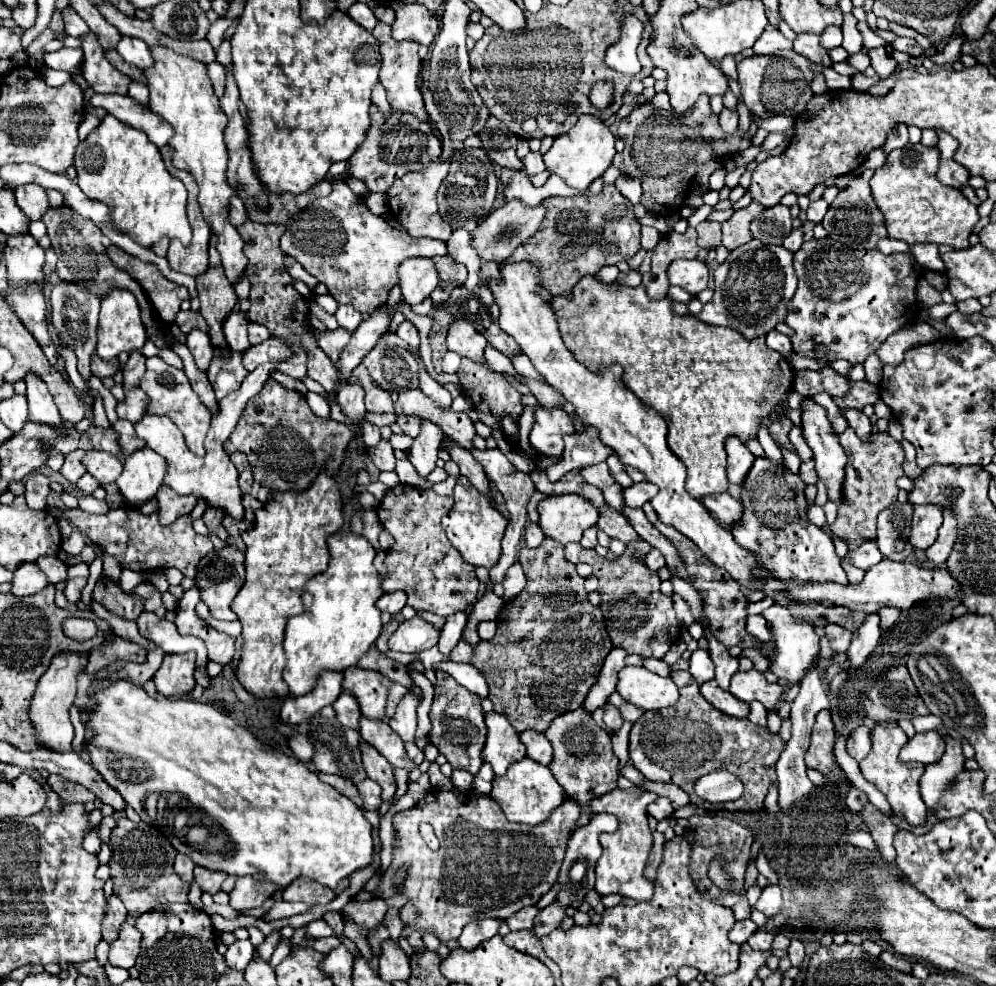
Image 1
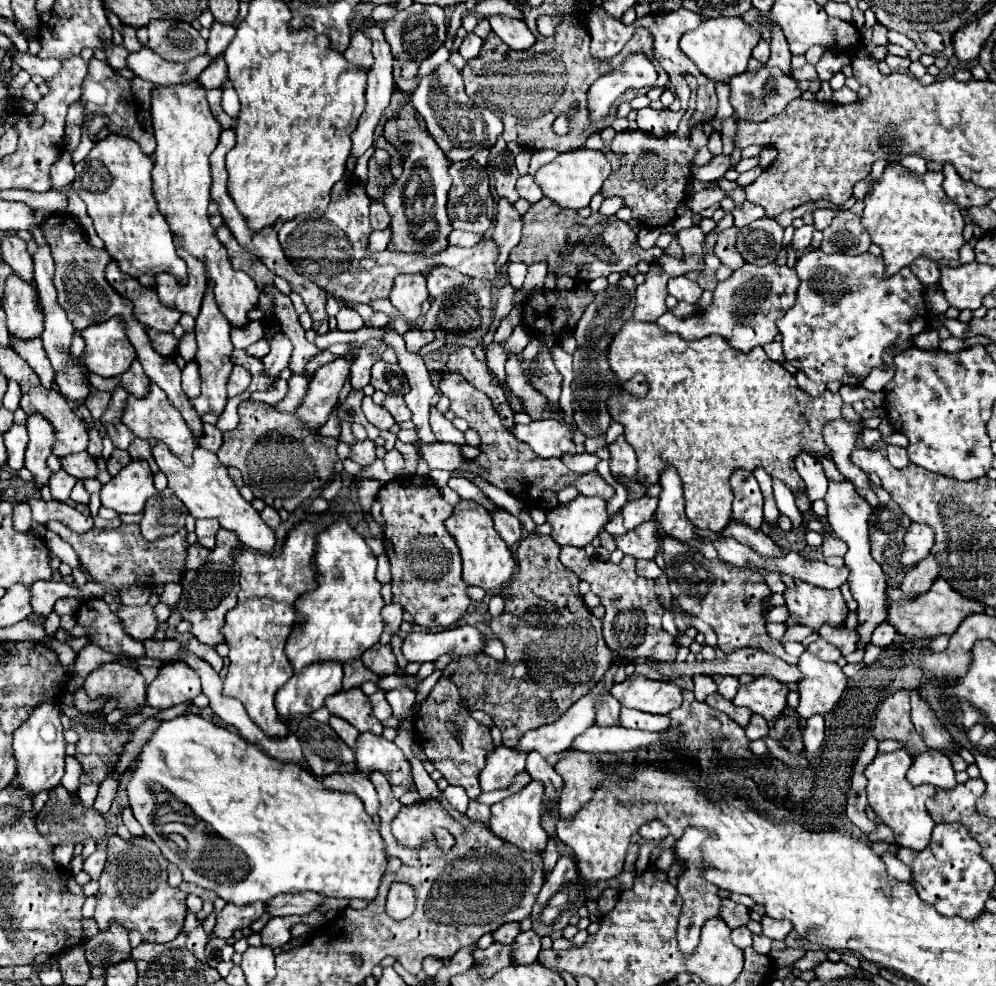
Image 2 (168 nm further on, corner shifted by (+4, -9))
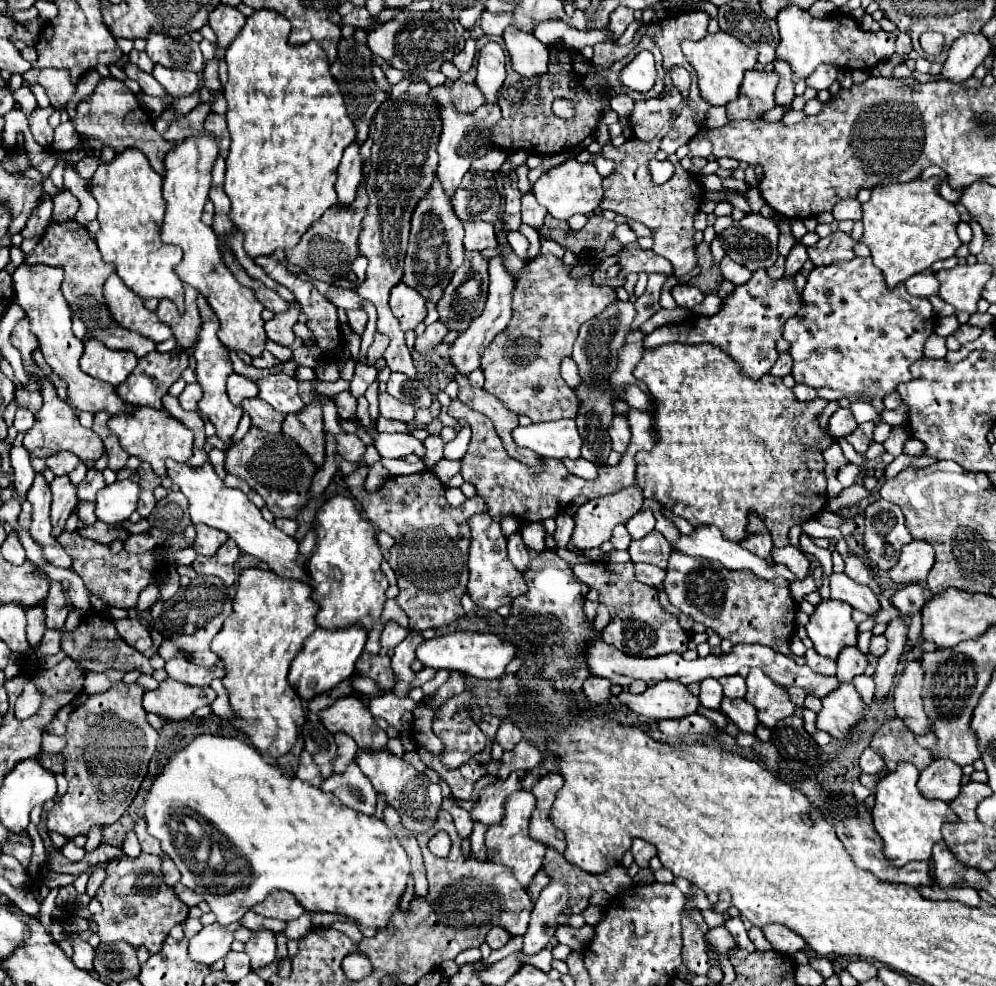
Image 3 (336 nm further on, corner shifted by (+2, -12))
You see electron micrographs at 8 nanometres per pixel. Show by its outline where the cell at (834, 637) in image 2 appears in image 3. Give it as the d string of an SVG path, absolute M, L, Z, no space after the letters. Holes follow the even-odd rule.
M848 646L838 654L838 678L844 682L852 682L852 678L856 674L864 674L868 664L868 658L856 648L856 646Z

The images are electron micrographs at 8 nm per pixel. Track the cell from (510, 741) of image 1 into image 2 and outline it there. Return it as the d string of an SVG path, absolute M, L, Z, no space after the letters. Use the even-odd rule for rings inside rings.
M504 745L490 751L487 755L486 766L479 776L482 791L494 791L494 789L510 787L514 775L526 767L524 757L526 755L522 751L508 749Z

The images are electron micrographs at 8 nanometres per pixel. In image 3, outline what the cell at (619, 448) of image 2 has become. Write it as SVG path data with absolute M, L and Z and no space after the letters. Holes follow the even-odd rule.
M614 416L612 426L610 426L610 438L612 438L612 448L618 454L624 454L630 444L630 424L624 416Z

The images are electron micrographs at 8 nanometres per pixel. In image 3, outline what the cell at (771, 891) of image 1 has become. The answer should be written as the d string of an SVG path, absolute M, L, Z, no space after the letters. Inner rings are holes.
M782 924L762 926L762 932L768 938L768 942L772 944L772 948L782 954L794 954L806 946L806 942L802 942L802 938L798 934L794 934L790 928L786 928Z

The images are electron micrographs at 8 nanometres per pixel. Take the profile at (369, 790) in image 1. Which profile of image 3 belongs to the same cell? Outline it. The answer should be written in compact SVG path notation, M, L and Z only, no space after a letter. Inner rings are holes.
M354 762L342 774L334 774L326 778L320 788L324 792L334 792L338 800L350 806L352 810L370 816L376 812L376 790Z

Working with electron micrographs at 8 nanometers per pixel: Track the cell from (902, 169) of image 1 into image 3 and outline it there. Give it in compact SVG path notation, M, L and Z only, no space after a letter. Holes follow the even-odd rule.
M934 176L930 180L916 178L912 182L876 186L872 198L862 204L862 242L870 248L872 260L882 270L888 288L894 288L912 274L930 268L936 260L956 256L956 250L962 244L956 234L960 214L954 204L938 194L938 184L940 178Z

